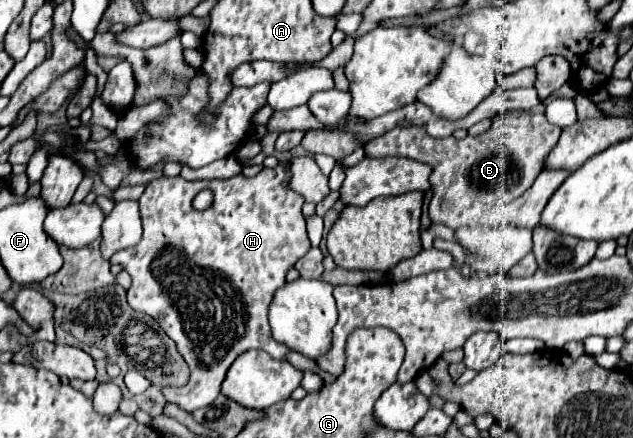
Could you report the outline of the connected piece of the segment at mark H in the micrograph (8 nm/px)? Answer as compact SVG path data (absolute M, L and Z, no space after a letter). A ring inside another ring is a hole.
M278 165L274 169L264 167L256 177L236 175L236 177L230 177L230 179L212 179L212 181L186 181L180 175L178 177L164 177L162 175L158 179L154 179L146 187L142 197L140 197L140 217L142 217L142 227L144 227L142 241L138 245L134 245L134 247L126 247L124 251L116 251L116 255L112 255L112 259L110 259L112 263L120 263L130 273L130 277L132 277L132 287L128 289L128 303L130 303L130 307L134 311L138 311L138 313L146 313L146 315L154 317L158 321L158 325L168 333L168 337L176 343L180 355L190 365L190 381L184 387L166 387L162 391L166 401L176 403L176 405L180 405L186 411L196 411L196 409L208 407L220 395L220 385L224 381L224 375L230 369L232 361L240 353L244 353L248 349L262 349L262 351L270 353L274 359L282 359L282 361L286 361L288 353L292 353L290 347L284 347L284 345L276 343L276 339L272 339L272 329L268 327L268 309L270 309L274 291L280 289L286 283L286 271L310 249L310 241L308 241L308 235L306 235L306 221L304 221L304 215L302 215L304 197L294 193L290 189L288 179L290 179L290 173L284 171L282 165ZM204 189L210 189L214 193L214 201L212 201L212 205L208 209L198 211L198 209L192 207L192 199L200 191L204 191Z

